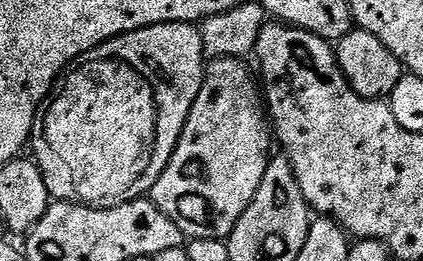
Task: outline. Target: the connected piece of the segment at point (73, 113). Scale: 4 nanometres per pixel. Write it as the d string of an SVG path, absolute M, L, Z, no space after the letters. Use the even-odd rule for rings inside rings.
M172 21L171 23L159 23L151 27L143 27L139 31L131 31L95 47L91 51L82 53L64 74L53 83L52 99L47 99L41 105L37 118L33 124L33 136L31 138L31 153L38 167L41 169L43 179L47 183L47 191L50 198L58 201L76 201L79 205L91 205L99 209L110 209L113 205L122 205L128 201L144 198L153 188L153 184L163 175L171 155L175 151L177 141L181 137L183 127L191 115L191 107L195 107L195 99L203 87L207 58L200 28L188 21ZM121 73L138 73L138 77L121 77Z

